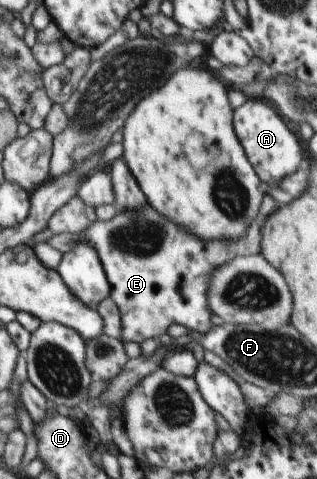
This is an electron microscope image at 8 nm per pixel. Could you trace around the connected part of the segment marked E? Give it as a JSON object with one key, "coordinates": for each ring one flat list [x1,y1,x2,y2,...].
{"coordinates":[[268,193,265,194,256,218,249,224,246,232,238,238,210,239,205,241,194,233,182,230,173,220,160,214,150,203,144,203,140,208,118,211,109,220,98,219,86,230,79,233,60,233,54,235,48,242,61,253,67,253,77,243,89,243,97,252,108,282,111,286,111,299,118,305,123,328,122,342,132,341,142,344,147,338,158,340,166,333,171,324,183,324,191,328,194,334,209,333,214,328,210,318,213,312,209,307,207,293,214,271,222,265,233,261,237,256,261,254,261,230,266,219,280,207]]}

